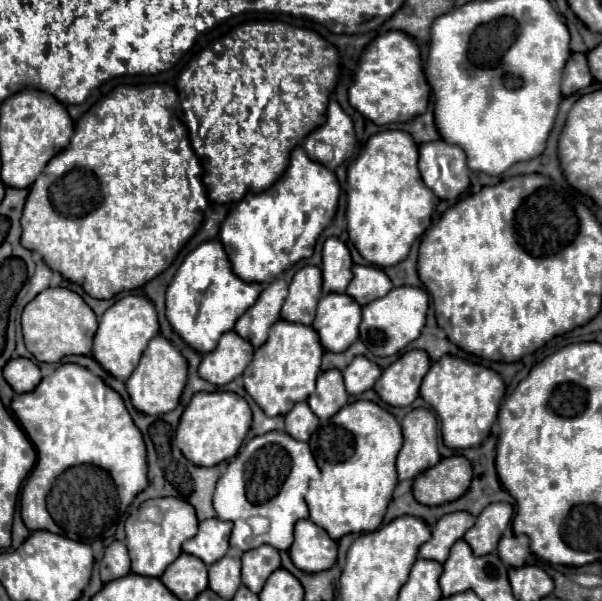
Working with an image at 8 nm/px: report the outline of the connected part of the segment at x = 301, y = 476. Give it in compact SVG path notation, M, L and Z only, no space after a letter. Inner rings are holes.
M268 432L254 436L240 452L230 460L226 474L218 480L214 492L214 510L220 520L230 520L234 524L230 534L230 546L242 552L256 548L260 544L270 544L276 550L288 550L294 540L294 524L308 518L308 506L304 494L312 474L318 472L316 460L306 442L298 442L286 432ZM250 516L264 516L270 520L266 534L252 538L252 528L248 526Z

